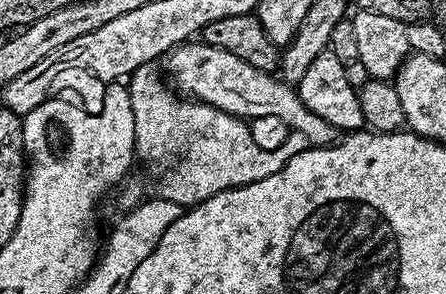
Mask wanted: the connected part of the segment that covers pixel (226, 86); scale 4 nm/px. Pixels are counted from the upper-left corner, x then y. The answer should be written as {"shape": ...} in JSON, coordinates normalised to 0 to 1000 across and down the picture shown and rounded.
{"shape":[[[428,136],[390,160],[370,211],[381,235],[379,276],[428,337],[462,347],[471,361],[482,361],[487,374],[500,374],[504,388],[525,388],[545,408],[621,395],[623,405],[637,408],[637,422],[650,429],[661,459],[679,456],[695,480],[688,486],[697,500],[735,497],[751,480],[749,429],[735,422],[735,408],[717,408],[709,381],[691,381],[691,367],[682,367],[673,340],[666,303],[652,282],[617,259],[603,238],[565,231],[565,218],[547,218],[538,190],[520,190],[520,177],[502,177],[502,163],[471,156],[451,136]]]}

